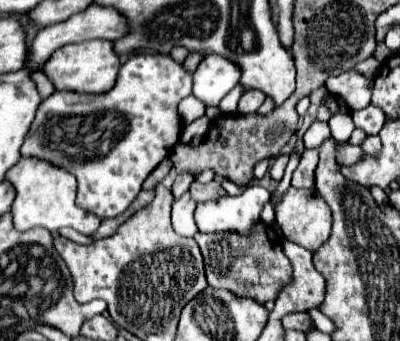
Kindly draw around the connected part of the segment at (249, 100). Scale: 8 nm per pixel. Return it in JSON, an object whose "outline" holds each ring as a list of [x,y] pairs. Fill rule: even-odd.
{"outline":[[[248,89],[248,91],[244,91],[244,95],[240,97],[240,103],[238,103],[238,113],[256,113],[258,111],[258,107],[262,105],[262,101],[264,101],[264,93],[262,91],[258,91],[258,89]]]}

